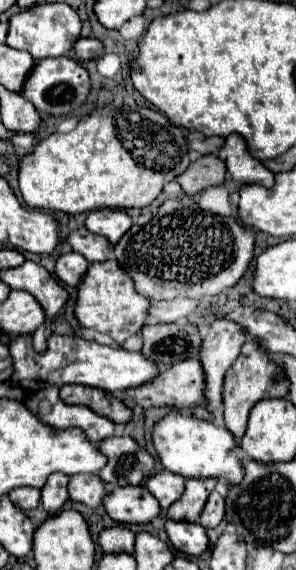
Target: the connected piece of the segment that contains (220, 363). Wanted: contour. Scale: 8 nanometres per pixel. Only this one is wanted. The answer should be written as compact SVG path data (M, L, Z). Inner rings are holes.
M215 320L209 326L207 336L203 338L199 360L205 372L205 408L215 412L221 406L221 390L223 376L227 368L237 360L241 344L245 342L243 332L235 328L235 324L227 324L225 320Z

